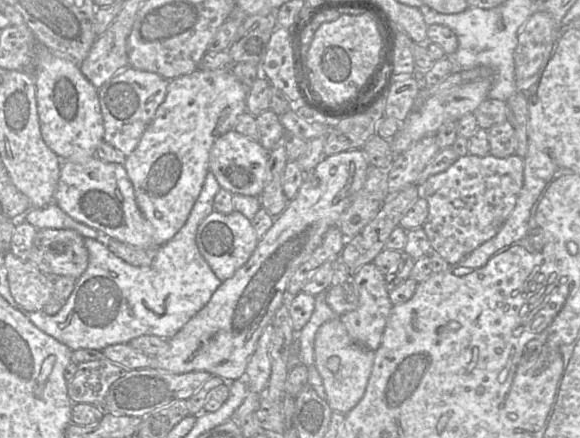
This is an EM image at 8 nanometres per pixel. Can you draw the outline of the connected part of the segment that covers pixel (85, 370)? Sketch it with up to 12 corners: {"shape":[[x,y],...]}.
{"shape":[[107,358],[81,362],[67,384],[73,404],[101,408],[126,371]]}

